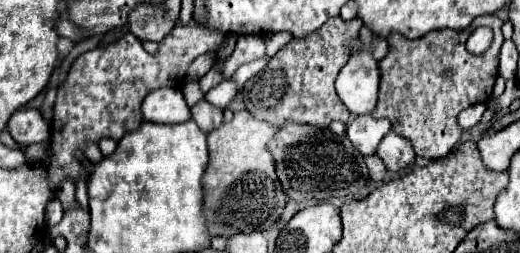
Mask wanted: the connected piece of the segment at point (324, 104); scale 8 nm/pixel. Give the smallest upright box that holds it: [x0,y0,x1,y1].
[242,17,362,127]

